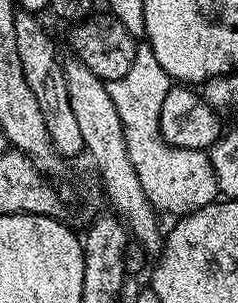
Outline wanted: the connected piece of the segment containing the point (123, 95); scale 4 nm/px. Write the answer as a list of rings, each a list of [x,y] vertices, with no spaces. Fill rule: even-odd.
[[[144,40],[137,45],[130,72],[107,83],[107,88],[110,100],[114,100],[118,120],[122,122],[122,132],[126,136],[126,152],[130,152],[130,164],[134,164],[134,172],[138,172],[138,181],[142,183],[150,204],[161,215],[183,216],[193,214],[217,201],[220,185],[212,167],[212,159],[205,151],[172,146],[162,136],[162,100],[166,100],[166,92],[171,90],[173,85],[173,79],[169,78],[162,64],[158,64],[154,48]]]

